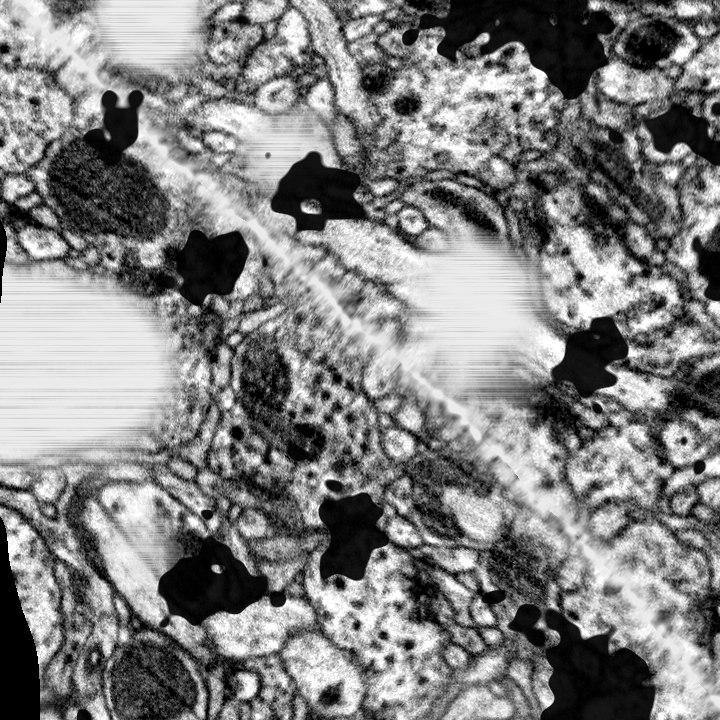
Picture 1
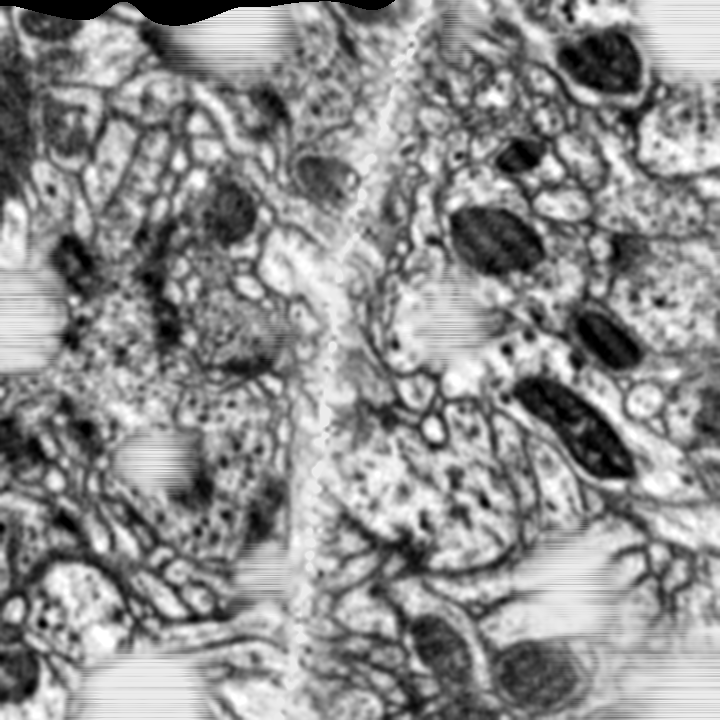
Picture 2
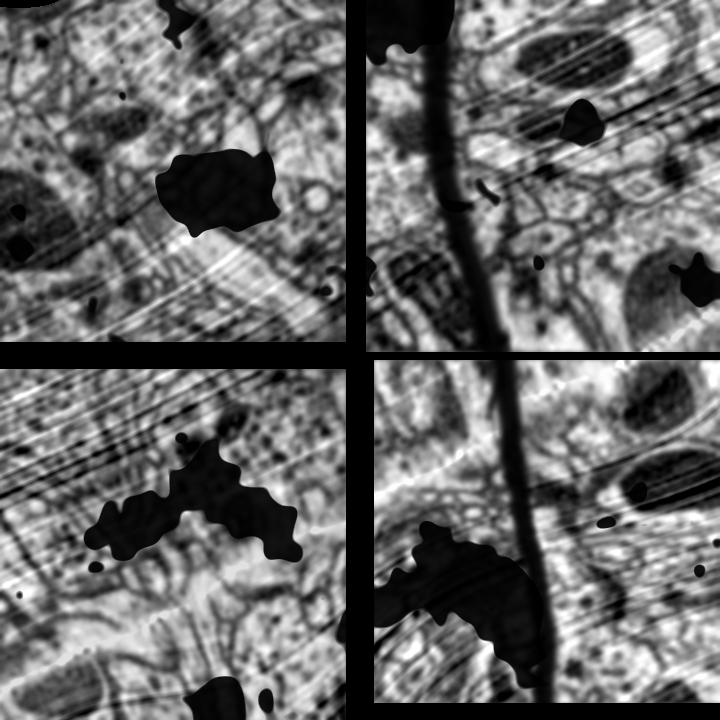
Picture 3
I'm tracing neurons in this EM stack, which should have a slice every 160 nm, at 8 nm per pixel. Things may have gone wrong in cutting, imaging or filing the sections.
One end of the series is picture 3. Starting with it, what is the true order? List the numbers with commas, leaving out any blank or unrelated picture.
3, 1, 2

